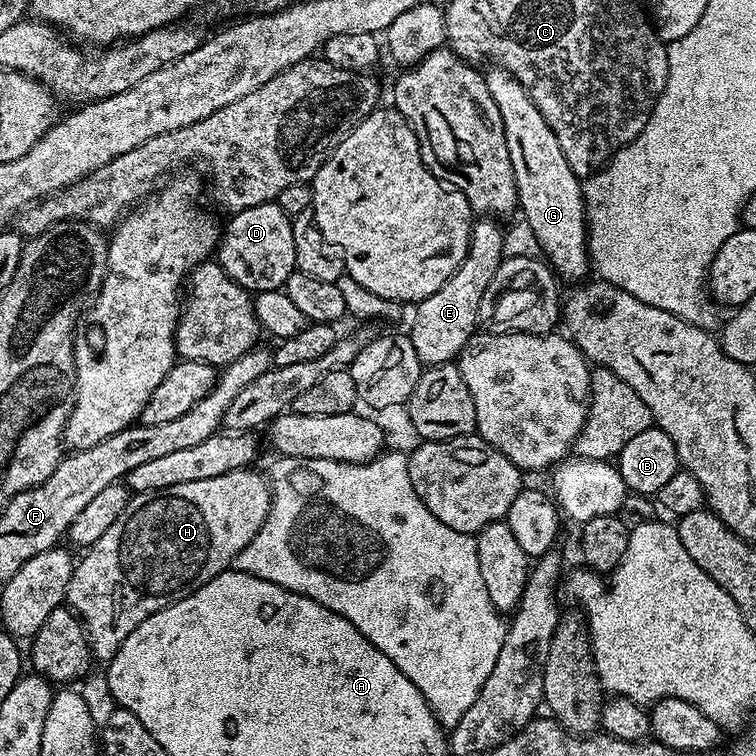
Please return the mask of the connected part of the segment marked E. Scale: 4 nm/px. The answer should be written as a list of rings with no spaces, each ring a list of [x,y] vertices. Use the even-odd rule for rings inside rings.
[[[480,218],[472,225],[472,237],[466,258],[458,270],[430,298],[415,305],[416,317],[412,320],[412,345],[418,354],[421,365],[451,364],[459,357],[471,336],[477,335],[478,302],[490,286],[490,278],[498,266],[506,259],[504,252],[504,232],[492,218]]]

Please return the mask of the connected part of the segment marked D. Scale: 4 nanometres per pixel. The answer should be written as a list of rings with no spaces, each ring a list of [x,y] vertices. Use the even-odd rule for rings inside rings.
[[[273,202],[262,206],[250,206],[241,212],[231,213],[227,218],[228,225],[223,225],[218,245],[218,263],[224,267],[226,274],[230,274],[230,278],[238,282],[238,286],[245,288],[249,294],[283,289],[286,278],[290,278],[290,274],[297,271],[292,217],[287,216]]]

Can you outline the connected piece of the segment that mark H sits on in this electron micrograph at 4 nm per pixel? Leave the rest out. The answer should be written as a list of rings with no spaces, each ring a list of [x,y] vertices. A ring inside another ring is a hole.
[[[252,468],[230,470],[219,478],[205,478],[202,482],[182,482],[182,486],[166,486],[166,490],[137,492],[118,514],[114,526],[98,538],[98,542],[87,545],[84,557],[75,561],[72,577],[68,583],[67,607],[80,617],[84,633],[88,635],[88,645],[97,661],[107,662],[118,654],[122,642],[150,614],[170,606],[175,600],[189,596],[201,588],[219,572],[227,572],[233,567],[236,556],[262,530],[266,514],[272,505],[272,489]]]

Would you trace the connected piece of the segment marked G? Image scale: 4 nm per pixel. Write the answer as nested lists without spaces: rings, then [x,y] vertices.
[[[492,66],[484,72],[484,81],[490,90],[490,98],[498,105],[498,114],[502,114],[502,126],[506,130],[506,147],[510,150],[510,166],[514,166],[514,182],[520,199],[518,208],[524,211],[524,220],[541,248],[543,259],[561,281],[580,282],[589,275],[588,259],[588,224],[584,221],[584,191],[581,177],[570,170],[570,162],[566,162],[566,154],[562,154],[562,146],[558,146],[558,138],[554,138],[554,130],[546,126],[546,118],[538,114],[538,106],[530,98],[530,94],[504,68]]]

